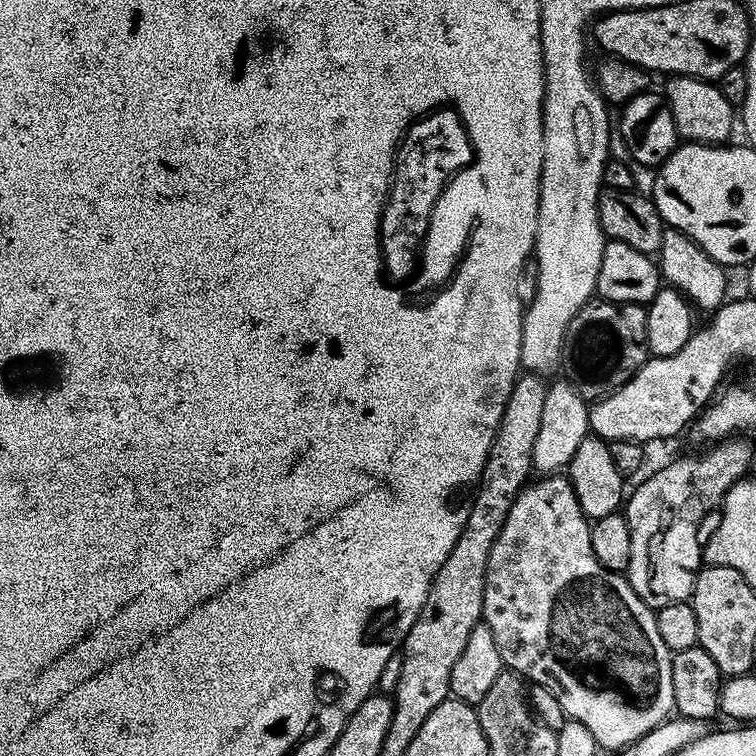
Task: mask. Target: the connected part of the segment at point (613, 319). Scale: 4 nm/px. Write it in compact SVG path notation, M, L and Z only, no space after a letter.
M593 298L576 311L568 323L564 345L560 351L563 379L571 384L585 402L605 400L612 392L618 391L632 375L650 358L646 338L647 307L643 304L616 304L613 300Z

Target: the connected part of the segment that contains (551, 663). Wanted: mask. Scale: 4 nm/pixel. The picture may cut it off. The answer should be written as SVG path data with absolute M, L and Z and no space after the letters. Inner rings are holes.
M544 474L536 479L516 495L498 538L494 538L494 550L486 562L482 622L494 634L505 669L550 690L565 717L582 722L601 749L623 750L673 715L673 652L658 634L656 612L634 594L627 575L598 562L590 542L592 524L578 506L567 475Z

